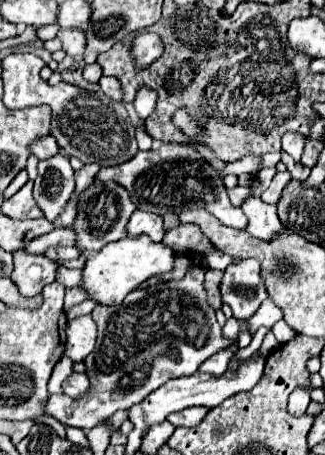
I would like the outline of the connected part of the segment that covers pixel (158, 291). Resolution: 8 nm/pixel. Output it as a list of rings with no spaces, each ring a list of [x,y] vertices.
[[[195,253],[191,255],[191,267],[185,273],[183,279],[173,279],[167,283],[157,283],[155,287],[149,289],[135,289],[129,293],[123,301],[123,305],[117,309],[97,305],[91,313],[93,321],[97,323],[97,345],[89,357],[85,357],[85,371],[89,377],[89,391],[83,393],[81,397],[59,397],[59,395],[49,395],[49,401],[45,403],[45,413],[61,421],[65,427],[79,427],[79,429],[91,429],[99,423],[103,423],[107,417],[111,417],[119,409],[129,409],[131,405],[143,401],[151,391],[161,387],[165,381],[173,377],[183,377],[183,375],[193,375],[199,365],[215,355],[221,349],[227,349],[231,341],[223,335],[223,329],[219,327],[215,319],[215,309],[207,307],[207,293],[203,287],[203,275],[209,269],[209,263],[203,255]]]

